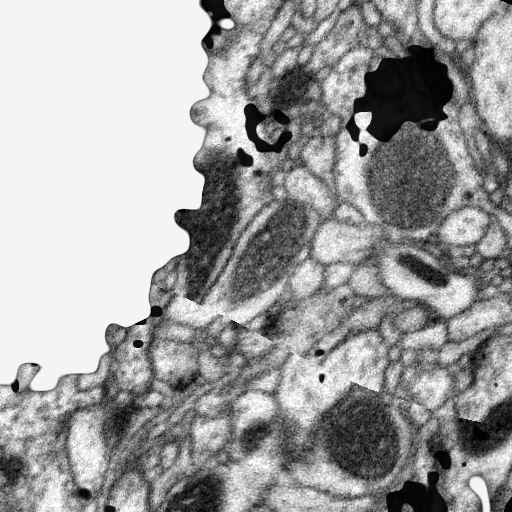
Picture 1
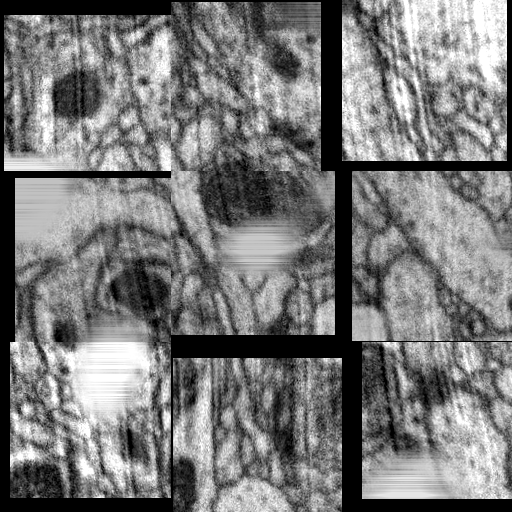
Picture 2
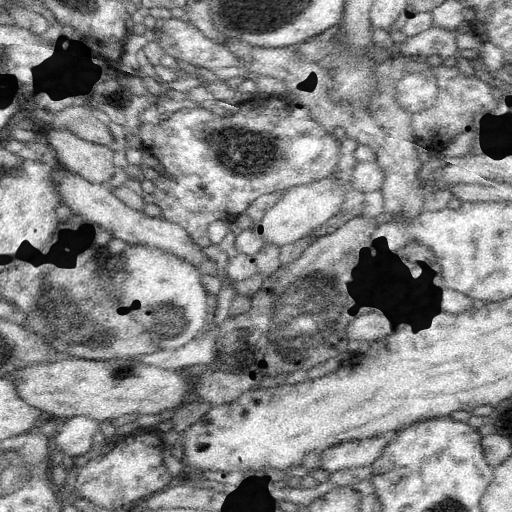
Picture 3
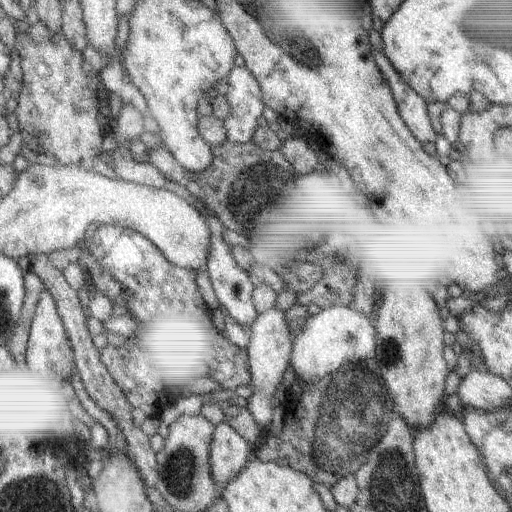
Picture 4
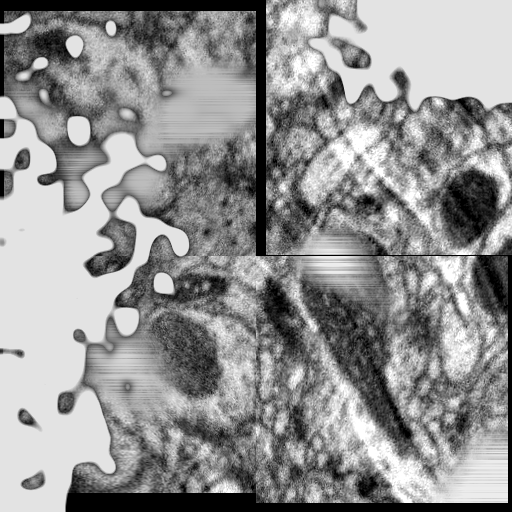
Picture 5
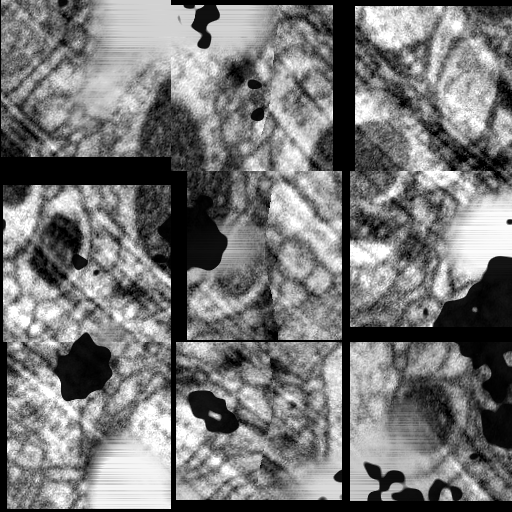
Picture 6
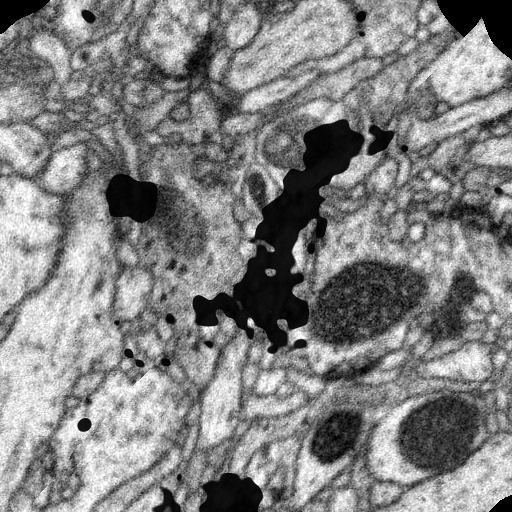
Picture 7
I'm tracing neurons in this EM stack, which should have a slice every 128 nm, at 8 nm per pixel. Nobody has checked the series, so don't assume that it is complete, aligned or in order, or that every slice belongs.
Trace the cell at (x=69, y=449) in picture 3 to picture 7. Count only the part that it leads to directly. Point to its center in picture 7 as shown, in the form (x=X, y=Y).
(x=241, y=31)

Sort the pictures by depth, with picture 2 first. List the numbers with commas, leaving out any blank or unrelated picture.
2, 4, 3, 7, 5, 6, 1

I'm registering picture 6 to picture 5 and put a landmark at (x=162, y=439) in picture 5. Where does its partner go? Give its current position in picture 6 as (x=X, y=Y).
(x=420, y=99)

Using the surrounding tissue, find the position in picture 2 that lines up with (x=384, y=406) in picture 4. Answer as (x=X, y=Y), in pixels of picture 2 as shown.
(x=400, y=393)

